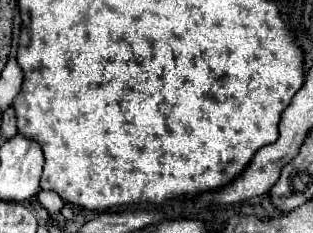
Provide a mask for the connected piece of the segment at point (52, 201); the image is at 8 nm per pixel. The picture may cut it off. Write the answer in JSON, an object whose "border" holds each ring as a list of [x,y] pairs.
{"border":[[[41,190],[37,194],[37,200],[39,200],[41,208],[47,210],[47,214],[59,214],[61,208],[65,206],[65,202],[61,200],[61,196],[57,192],[45,192],[45,190]]]}

